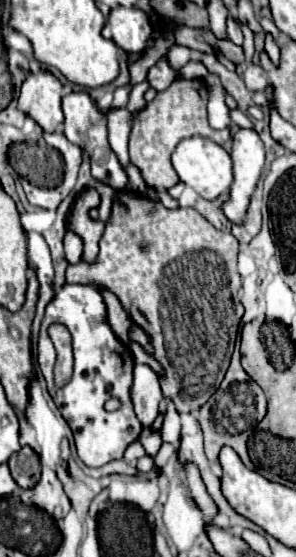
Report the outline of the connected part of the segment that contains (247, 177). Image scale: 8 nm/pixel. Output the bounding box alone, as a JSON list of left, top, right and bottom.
[222,128,264,224]

